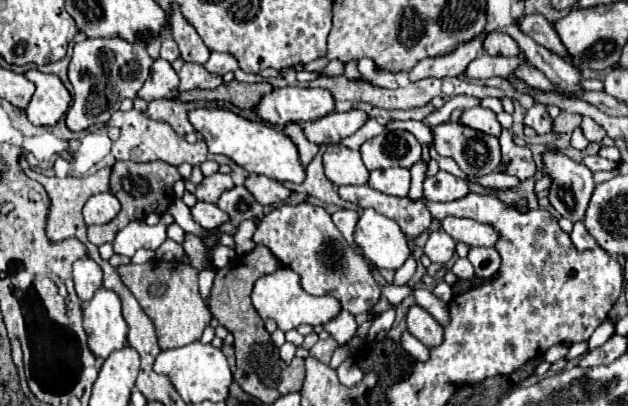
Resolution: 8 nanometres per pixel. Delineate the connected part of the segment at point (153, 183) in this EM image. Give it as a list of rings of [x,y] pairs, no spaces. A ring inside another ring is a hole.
[[[117,162],[111,168],[111,192],[117,196],[117,200],[121,202],[121,212],[107,224],[103,226],[89,226],[87,228],[87,238],[91,244],[101,246],[105,242],[113,242],[115,234],[125,228],[129,222],[133,220],[143,220],[149,212],[157,212],[157,214],[165,214],[169,204],[173,202],[175,194],[173,194],[173,184],[179,178],[179,172],[175,166],[167,164],[167,162],[147,162],[147,164],[139,164],[139,162]]]

